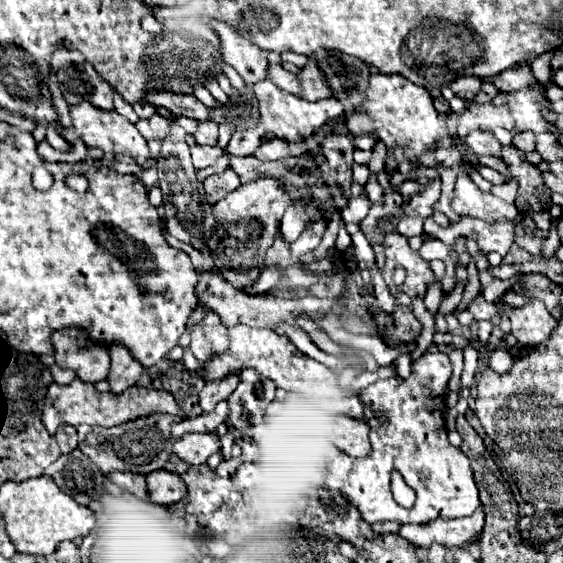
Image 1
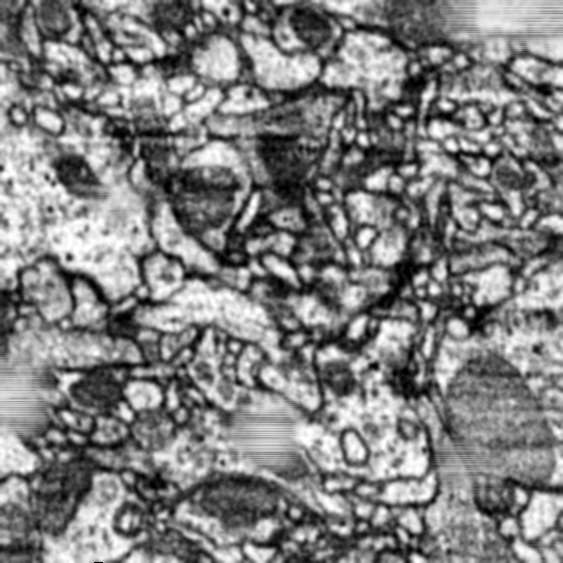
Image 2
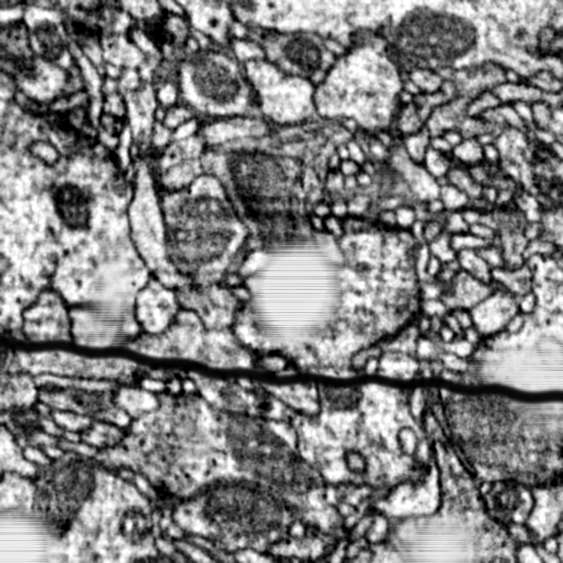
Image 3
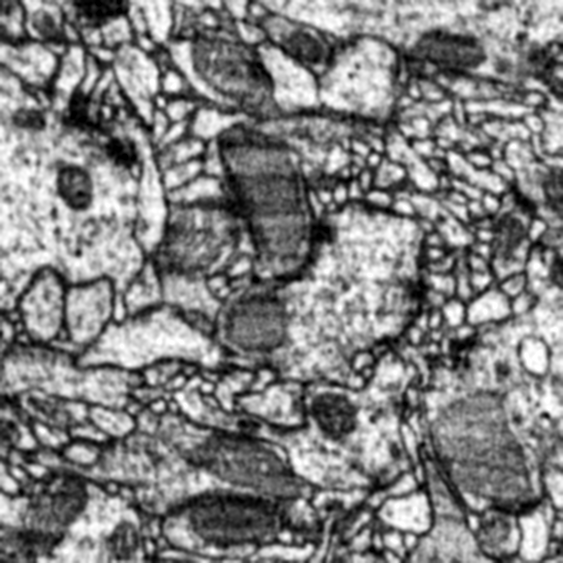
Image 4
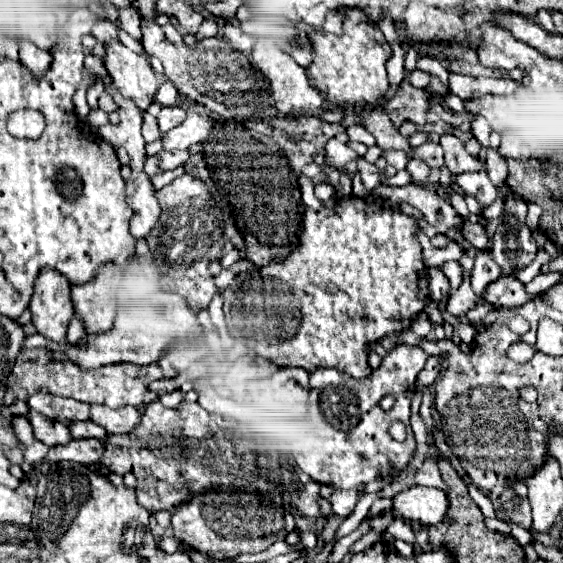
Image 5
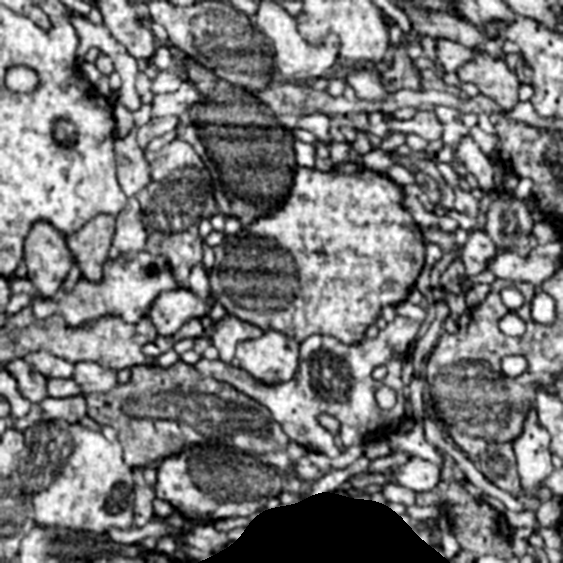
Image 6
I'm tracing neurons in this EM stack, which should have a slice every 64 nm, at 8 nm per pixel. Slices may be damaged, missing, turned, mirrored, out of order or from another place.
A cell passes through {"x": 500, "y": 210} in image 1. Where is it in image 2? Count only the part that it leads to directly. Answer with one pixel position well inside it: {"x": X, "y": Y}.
{"x": 434, "y": 160}

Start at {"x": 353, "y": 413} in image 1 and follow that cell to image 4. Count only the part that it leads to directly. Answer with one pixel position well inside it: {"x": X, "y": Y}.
{"x": 164, "y": 334}

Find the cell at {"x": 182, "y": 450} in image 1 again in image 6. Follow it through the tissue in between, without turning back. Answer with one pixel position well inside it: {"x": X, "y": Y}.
{"x": 91, "y": 376}

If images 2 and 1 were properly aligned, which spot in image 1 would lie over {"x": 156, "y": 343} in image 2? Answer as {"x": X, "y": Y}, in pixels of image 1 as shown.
{"x": 196, "y": 396}

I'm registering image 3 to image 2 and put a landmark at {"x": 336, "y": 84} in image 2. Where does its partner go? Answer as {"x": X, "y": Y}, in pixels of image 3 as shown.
{"x": 335, "y": 114}

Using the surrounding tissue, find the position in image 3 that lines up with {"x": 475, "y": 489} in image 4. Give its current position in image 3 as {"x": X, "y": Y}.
{"x": 486, "y": 458}

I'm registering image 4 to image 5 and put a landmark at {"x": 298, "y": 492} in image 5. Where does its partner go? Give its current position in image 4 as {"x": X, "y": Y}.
{"x": 289, "y": 494}

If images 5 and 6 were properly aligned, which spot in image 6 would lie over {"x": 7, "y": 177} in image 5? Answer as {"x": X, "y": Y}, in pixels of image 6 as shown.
{"x": 4, "y": 132}

